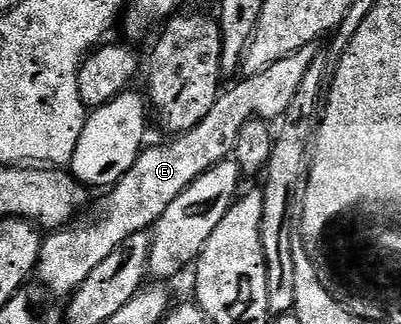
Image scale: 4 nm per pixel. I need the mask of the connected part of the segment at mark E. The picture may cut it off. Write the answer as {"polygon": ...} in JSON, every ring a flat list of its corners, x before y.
{"polygon":[[316,44,305,46,291,57,275,62,263,73,244,76,240,80,242,83,235,84,230,91,229,88,222,90,217,96,215,105,211,105,211,113,207,113,207,117,203,117,203,121,195,129,191,129,185,135,170,138,168,140,170,143,165,143,162,147,146,146,141,156,135,161,135,165,131,165,127,174,108,192,109,199,102,201,101,208,98,209,94,219,89,219,86,223,74,222,70,226,54,230,44,236,41,256,36,265,36,278,41,278,42,285,49,287,51,294,72,296,73,292,83,285,83,281,91,277,91,269,97,268,104,259,111,257,111,253,115,253,115,249,119,249,119,245,123,245,127,237,140,231,149,231,153,224,159,221,159,217,167,213,167,205,171,205,171,201,175,201,179,193,188,189,204,171,210,171,217,163,226,162,236,152,239,133,249,124,250,119,277,121,284,118,287,108,294,101,295,94,303,83,303,78,306,77,308,69,320,53,320,48]]}

